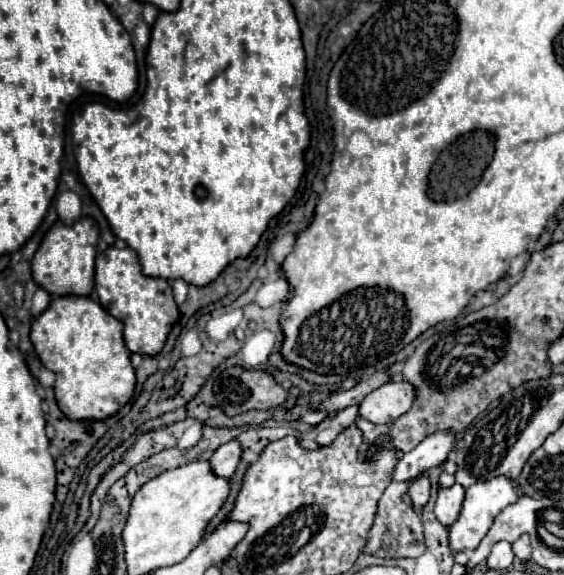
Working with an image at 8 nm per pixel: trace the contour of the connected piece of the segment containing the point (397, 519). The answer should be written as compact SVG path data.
M390 483L384 495L378 501L378 511L374 517L374 525L368 533L368 541L364 547L364 553L376 555L382 559L398 559L398 557L420 557L426 551L424 545L424 533L420 515L402 501L402 493L406 493L406 483Z

